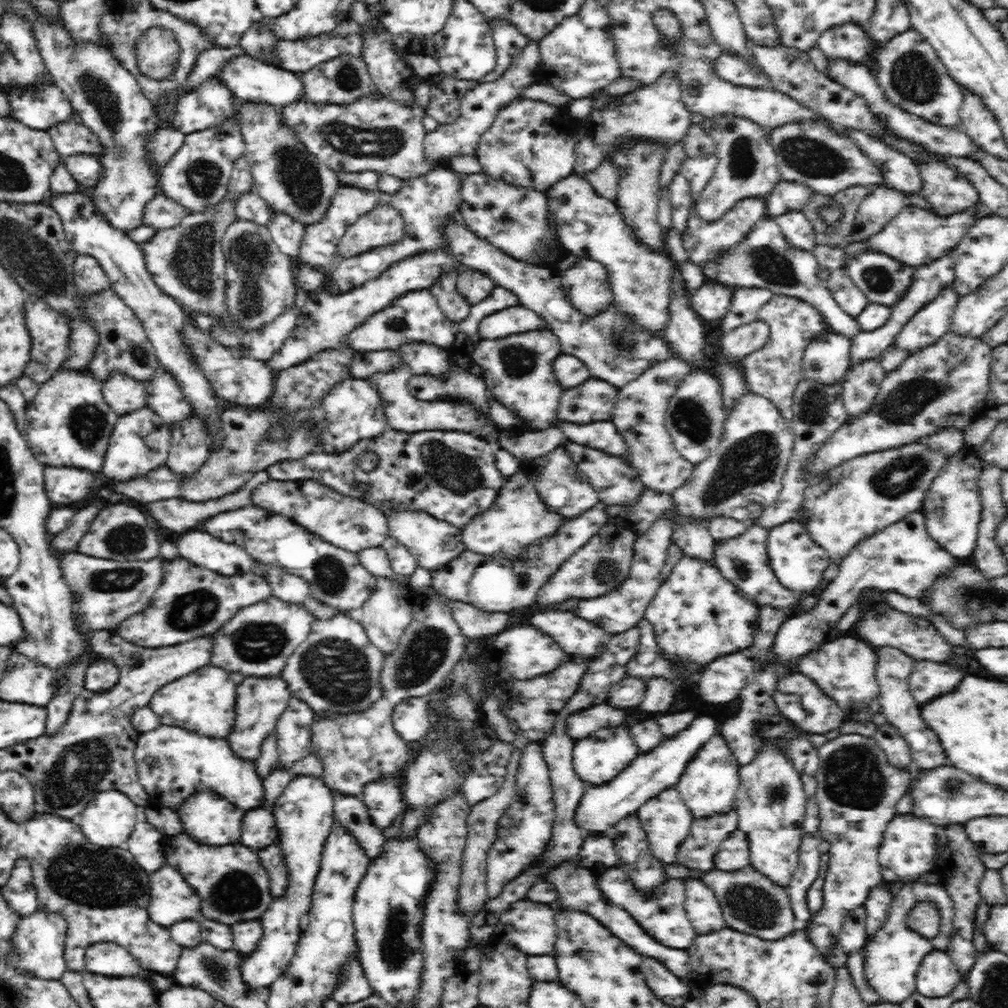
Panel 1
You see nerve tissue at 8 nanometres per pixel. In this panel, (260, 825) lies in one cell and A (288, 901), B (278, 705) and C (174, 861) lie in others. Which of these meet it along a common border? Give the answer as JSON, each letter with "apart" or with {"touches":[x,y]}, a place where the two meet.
{"A":{"touches":[275,824]},"B":"apart","C":{"touches":[247,846]}}

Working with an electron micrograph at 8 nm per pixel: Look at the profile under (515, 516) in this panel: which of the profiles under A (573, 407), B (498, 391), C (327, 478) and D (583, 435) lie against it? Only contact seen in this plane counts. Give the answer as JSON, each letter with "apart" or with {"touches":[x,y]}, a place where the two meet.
{"A":"apart","B":"apart","C":{"touches":[485,510]},"D":"apart"}

